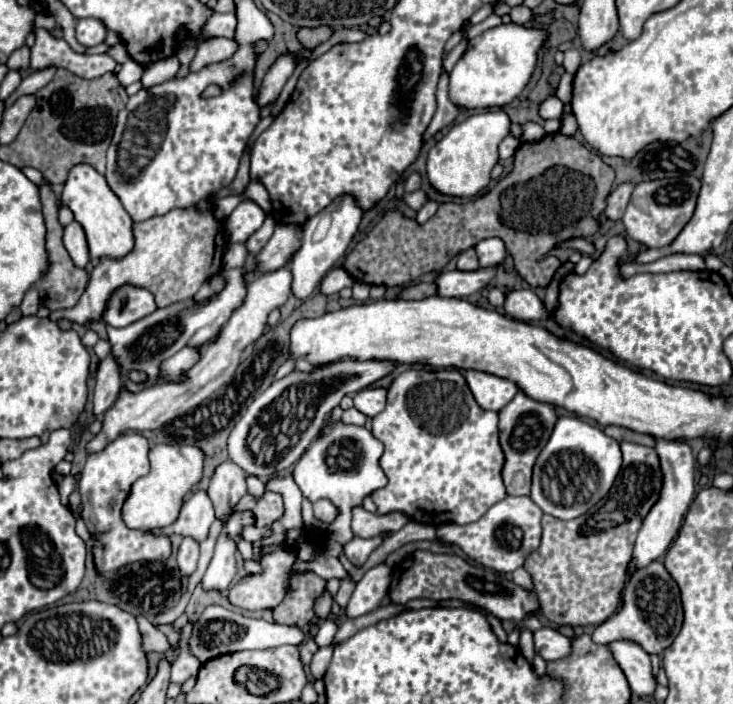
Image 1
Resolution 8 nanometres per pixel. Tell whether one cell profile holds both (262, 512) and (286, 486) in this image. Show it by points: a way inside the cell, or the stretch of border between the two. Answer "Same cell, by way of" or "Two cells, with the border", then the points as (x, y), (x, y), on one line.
Two cells, with the border (267, 492), (275, 492), (281, 495), (285, 506), (283, 518), (273, 523)

